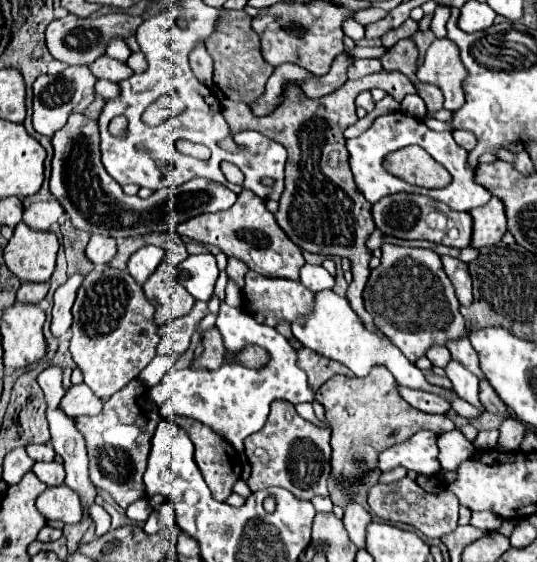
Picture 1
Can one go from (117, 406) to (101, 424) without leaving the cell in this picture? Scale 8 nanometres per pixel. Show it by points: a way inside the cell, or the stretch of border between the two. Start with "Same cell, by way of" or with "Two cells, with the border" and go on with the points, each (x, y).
Same cell, by way of (106, 408)

